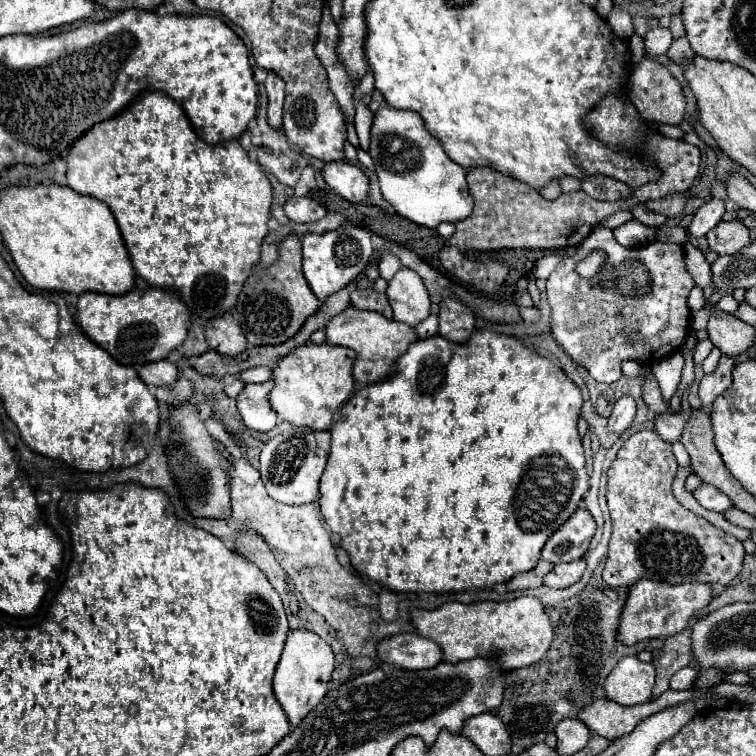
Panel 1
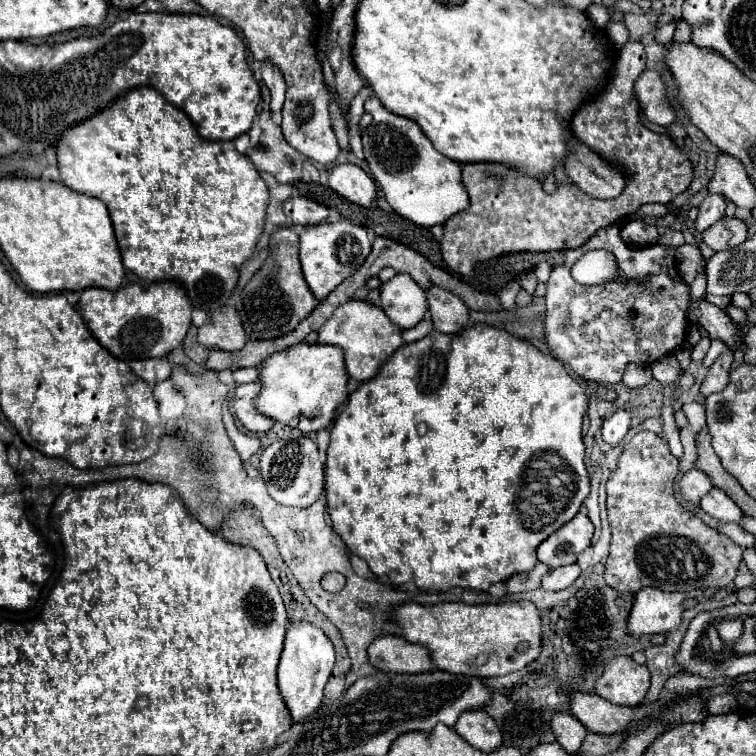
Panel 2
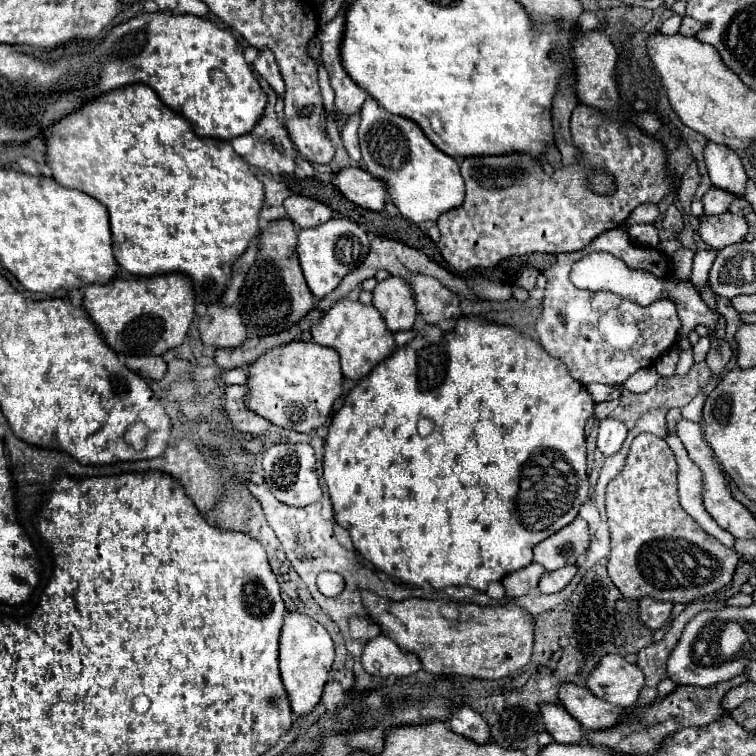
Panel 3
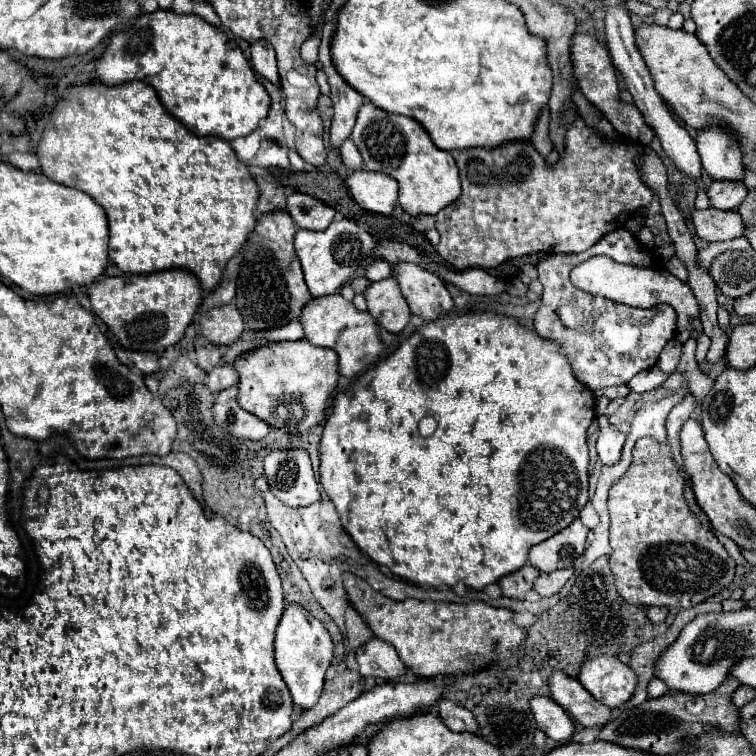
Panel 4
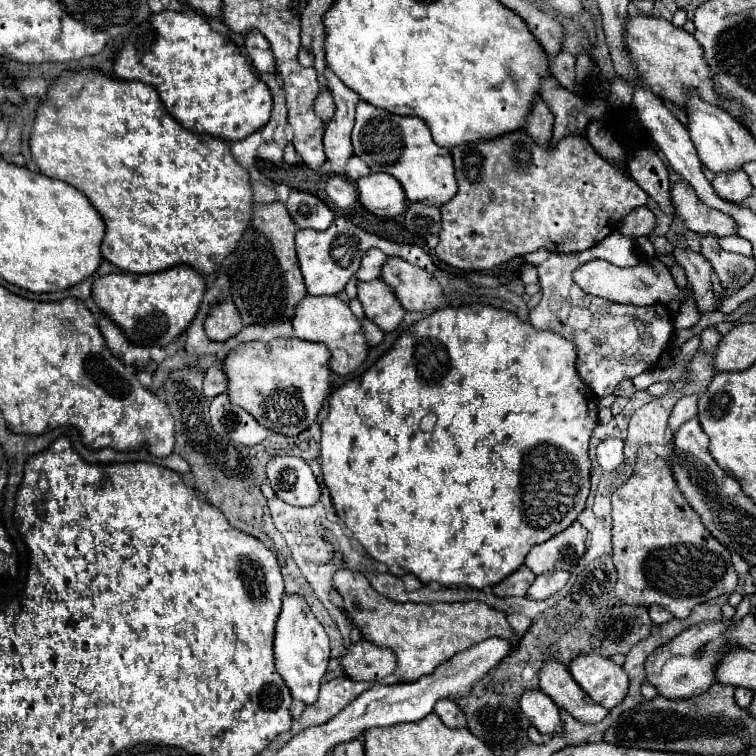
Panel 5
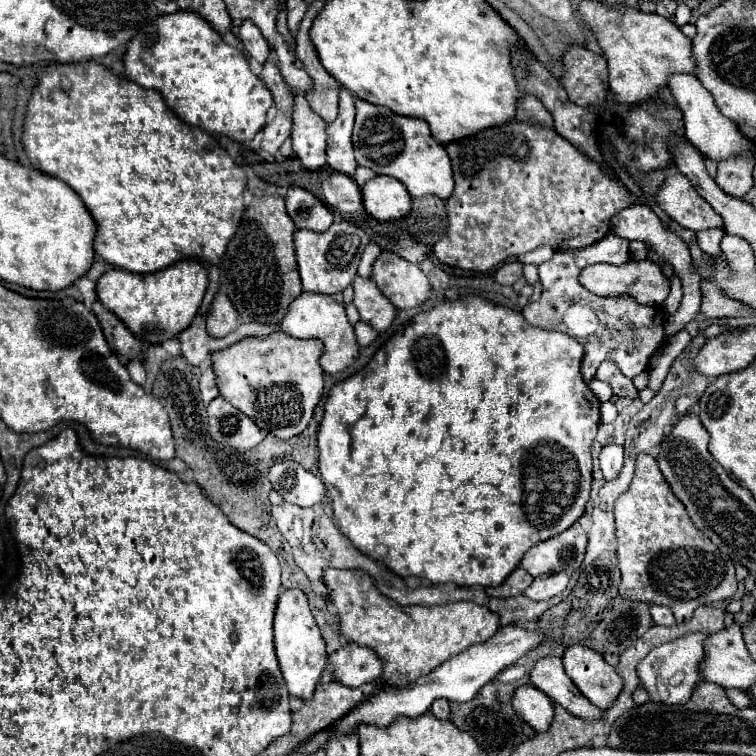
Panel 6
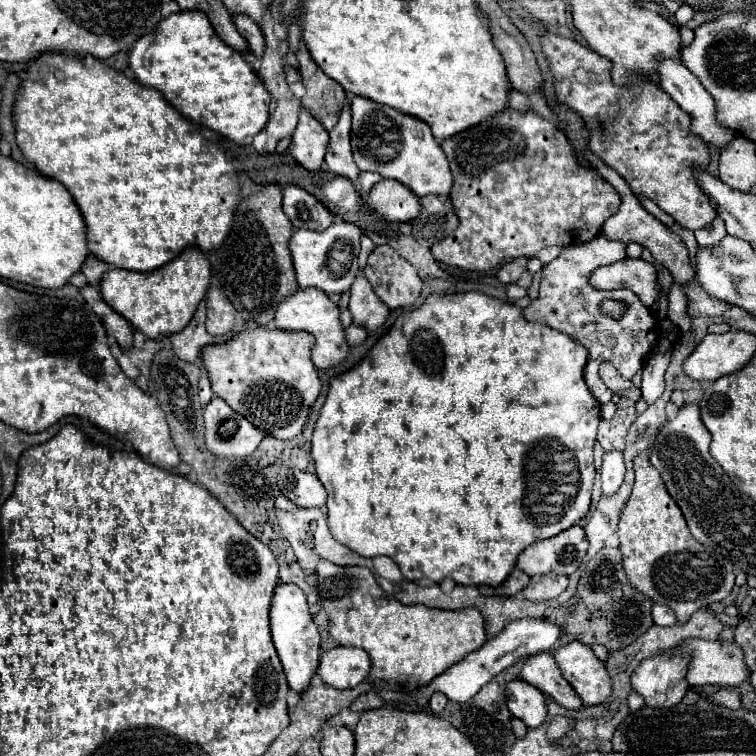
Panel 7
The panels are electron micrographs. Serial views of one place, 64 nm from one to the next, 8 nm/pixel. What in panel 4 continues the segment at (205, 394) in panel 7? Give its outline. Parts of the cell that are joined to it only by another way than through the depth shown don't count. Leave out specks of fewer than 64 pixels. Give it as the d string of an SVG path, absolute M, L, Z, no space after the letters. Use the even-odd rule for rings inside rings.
M216 366L208 374L208 388L212 392L220 392L228 386L234 386L238 382L238 372L234 372L232 366Z

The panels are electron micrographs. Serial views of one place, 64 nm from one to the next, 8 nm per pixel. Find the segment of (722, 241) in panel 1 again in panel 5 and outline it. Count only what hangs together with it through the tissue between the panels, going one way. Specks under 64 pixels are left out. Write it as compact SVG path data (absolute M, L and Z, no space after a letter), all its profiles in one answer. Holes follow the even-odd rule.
M676 182L674 188L670 190L670 200L674 204L676 216L680 220L684 220L686 228L690 228L692 232L696 232L700 236L710 234L716 238L736 234L736 220L720 210L700 204L700 200L696 198L696 192L690 184Z

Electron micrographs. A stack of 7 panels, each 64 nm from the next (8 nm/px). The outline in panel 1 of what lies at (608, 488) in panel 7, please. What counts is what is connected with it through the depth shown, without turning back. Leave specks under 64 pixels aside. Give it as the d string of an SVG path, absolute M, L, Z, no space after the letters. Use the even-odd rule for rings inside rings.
M632 396L618 398L614 402L614 410L612 410L610 418L608 418L608 428L612 432L622 434L630 426L630 422L634 420L634 414L636 414L636 402L634 402L634 398Z

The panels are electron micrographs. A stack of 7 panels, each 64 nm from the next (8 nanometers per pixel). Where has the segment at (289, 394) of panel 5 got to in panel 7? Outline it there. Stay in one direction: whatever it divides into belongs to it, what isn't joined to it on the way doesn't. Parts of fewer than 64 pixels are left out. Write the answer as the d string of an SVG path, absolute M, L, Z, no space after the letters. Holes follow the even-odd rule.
M254 326L238 332L226 344L204 346L202 364L208 370L214 394L226 400L234 412L240 412L264 434L290 440L304 430L310 406L322 390L322 380L310 358L314 342L314 336L306 332Z

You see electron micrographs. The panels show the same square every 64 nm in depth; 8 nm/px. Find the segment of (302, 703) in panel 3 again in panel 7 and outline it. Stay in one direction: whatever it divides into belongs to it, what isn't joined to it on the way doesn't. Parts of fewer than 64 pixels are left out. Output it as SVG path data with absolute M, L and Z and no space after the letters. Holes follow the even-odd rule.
M278 584L270 608L270 626L272 626L272 640L290 690L298 694L306 692L320 664L320 634L308 612L306 596L296 584Z

